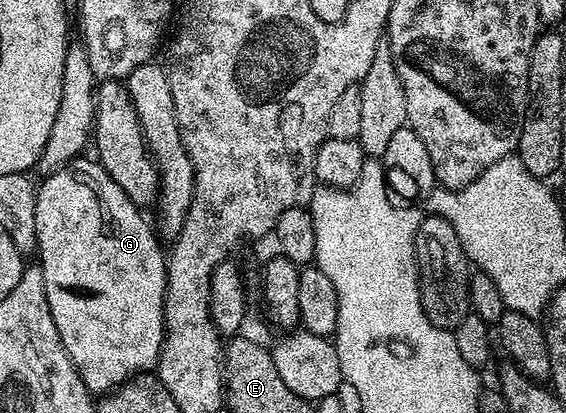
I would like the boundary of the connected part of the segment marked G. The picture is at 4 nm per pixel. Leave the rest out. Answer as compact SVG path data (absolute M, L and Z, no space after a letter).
M76 158L64 168L58 168L55 172L46 173L42 177L43 185L38 185L35 193L35 209L37 210L37 260L45 274L45 294L49 298L49 310L53 314L53 322L57 322L57 330L61 334L61 342L77 370L77 374L82 378L85 386L93 394L106 394L114 392L119 385L132 376L139 375L140 372L151 372L158 365L159 351L163 345L163 303L165 302L165 290L167 289L167 256L164 245L157 235L156 229L147 225L144 213L137 205L131 201L109 178L109 174L104 170L102 164L94 159Z

